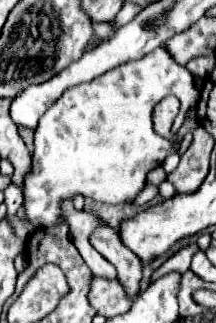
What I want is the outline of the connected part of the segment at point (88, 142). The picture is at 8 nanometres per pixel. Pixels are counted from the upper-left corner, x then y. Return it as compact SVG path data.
M164 46L156 48L148 56L122 64L112 72L92 80L92 84L80 84L64 92L60 100L40 118L38 128L34 130L34 152L32 152L32 166L24 176L24 210L26 220L36 228L50 228L58 226L60 220L66 220L62 212L62 202L72 200L76 194L84 198L92 198L96 202L106 204L124 204L132 202L138 192L146 184L146 174L160 166L164 158L179 150L181 140L173 143L154 132L152 110L164 96L176 96L180 100L180 112L172 124L172 132L176 132L186 116L186 110L198 102L198 88L194 86L192 74L186 68L180 68L172 62L172 56L164 52Z

